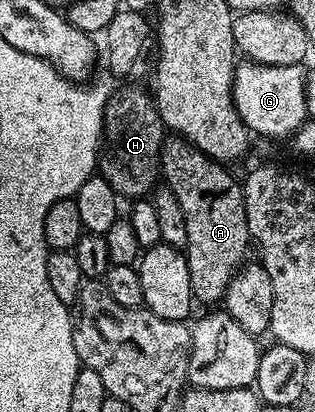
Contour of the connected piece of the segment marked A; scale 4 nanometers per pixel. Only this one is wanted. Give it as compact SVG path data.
M180 137L166 138L165 146L161 148L160 174L163 176L164 186L169 187L179 201L187 223L187 243L183 250L189 261L193 297L198 304L220 304L225 298L227 285L246 262L245 254L248 253L249 247L251 251L251 236L245 212L245 193L239 179L229 171L232 170L228 166L218 163L215 159L207 158L199 148L193 147Z

